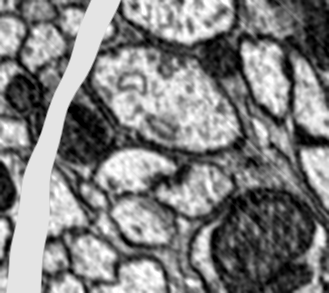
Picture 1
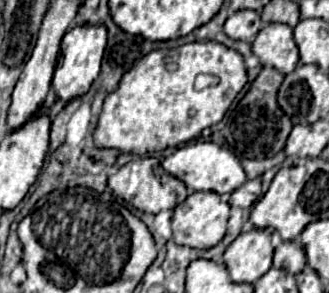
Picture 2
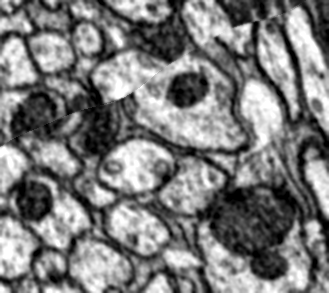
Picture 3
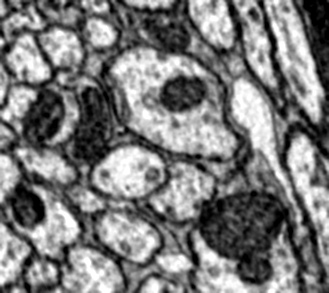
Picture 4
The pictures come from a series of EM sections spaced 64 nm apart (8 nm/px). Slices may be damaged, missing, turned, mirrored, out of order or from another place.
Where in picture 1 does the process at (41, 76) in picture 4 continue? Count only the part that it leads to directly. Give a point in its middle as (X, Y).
(1, 39)

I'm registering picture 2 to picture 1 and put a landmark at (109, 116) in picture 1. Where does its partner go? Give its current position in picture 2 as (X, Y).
(230, 113)

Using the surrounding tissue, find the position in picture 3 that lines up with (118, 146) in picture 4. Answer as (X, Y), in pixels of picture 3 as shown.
(127, 140)

